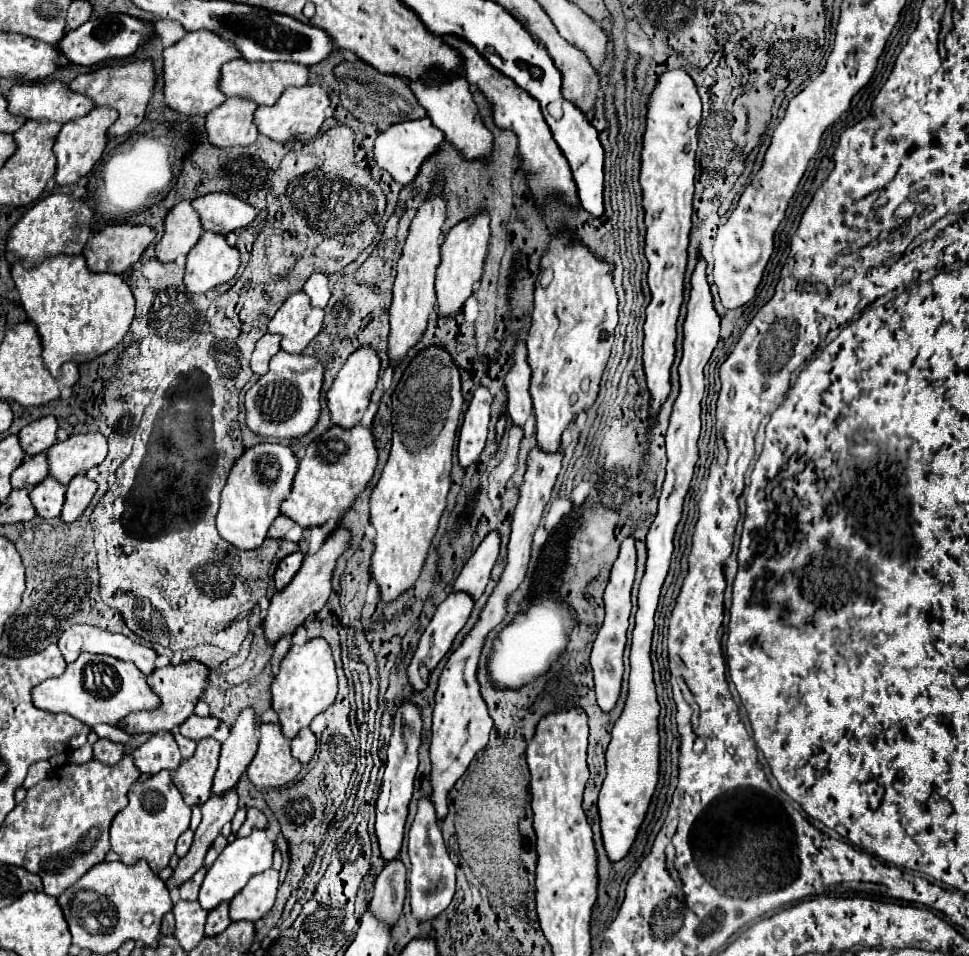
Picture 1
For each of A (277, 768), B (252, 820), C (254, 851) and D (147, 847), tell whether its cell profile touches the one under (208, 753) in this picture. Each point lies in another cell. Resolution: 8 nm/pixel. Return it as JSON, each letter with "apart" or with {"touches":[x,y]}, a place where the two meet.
{"A":"apart","B":"apart","C":"apart","D":{"touches":[179,791]}}

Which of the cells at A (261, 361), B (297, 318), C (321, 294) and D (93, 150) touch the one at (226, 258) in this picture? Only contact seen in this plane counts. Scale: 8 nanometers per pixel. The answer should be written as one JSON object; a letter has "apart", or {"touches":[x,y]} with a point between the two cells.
{"A":"apart","B":"apart","C":"apart","D":"apart"}

